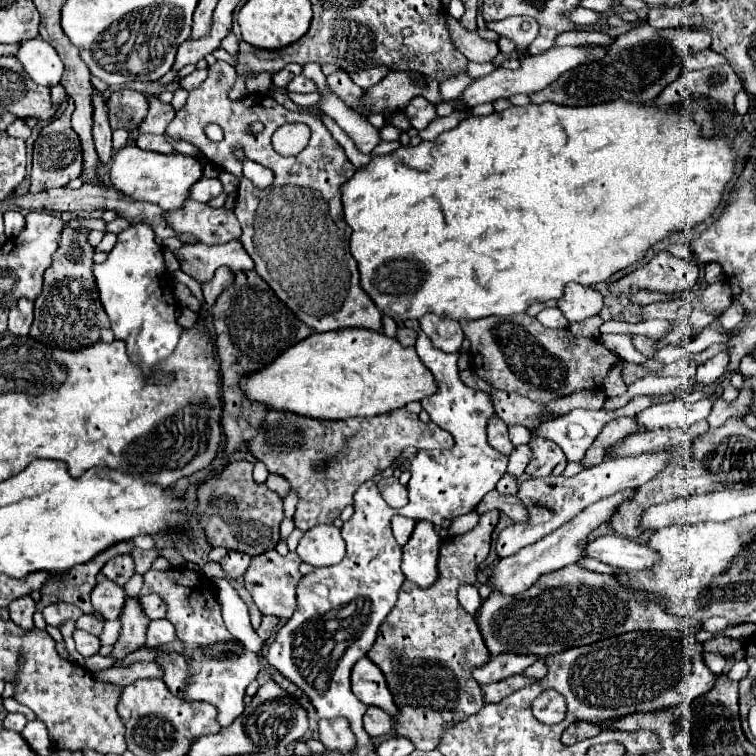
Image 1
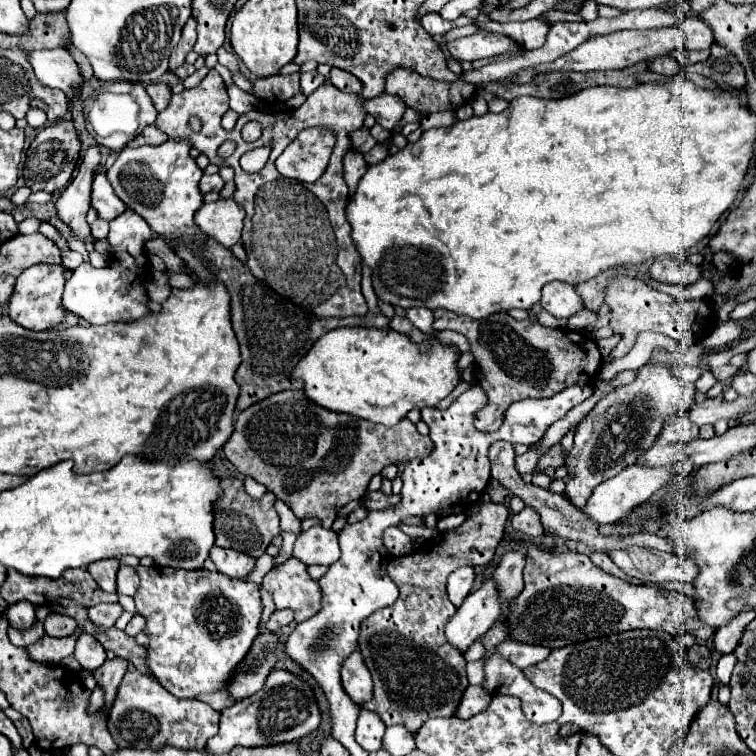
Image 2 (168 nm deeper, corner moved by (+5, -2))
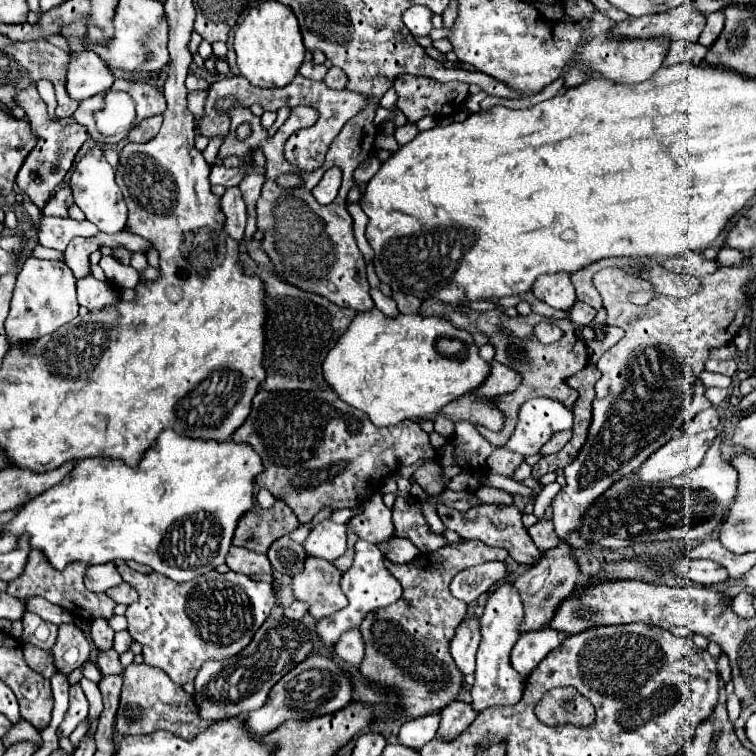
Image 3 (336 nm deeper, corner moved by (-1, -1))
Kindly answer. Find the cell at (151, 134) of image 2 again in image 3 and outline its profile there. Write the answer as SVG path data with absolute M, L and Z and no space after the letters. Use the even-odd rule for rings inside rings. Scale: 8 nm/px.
M154 116L144 120L142 124L138 124L134 130L130 130L128 140L130 142L148 142L154 138L154 134L158 134L162 128L162 116Z

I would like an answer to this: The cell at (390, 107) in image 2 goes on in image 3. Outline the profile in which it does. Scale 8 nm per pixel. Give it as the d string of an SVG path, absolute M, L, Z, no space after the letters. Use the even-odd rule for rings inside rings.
M296 74L296 78L286 84L284 88L258 88L258 86L250 86L250 82L244 76L232 76L232 78L220 78L210 86L210 100L206 100L206 122L198 122L198 130L200 134L204 134L206 138L212 136L226 136L228 128L230 128L230 116L226 112L218 112L214 106L218 100L222 98L234 98L236 102L240 102L240 106L252 106L252 104L260 104L264 110L272 110L276 112L282 106L314 106L320 110L320 120L304 130L298 130L294 134L294 138L290 138L286 142L284 148L284 156L286 160L296 166L298 170L316 170L318 166L324 164L324 156L330 150L330 144L334 142L334 138L338 136L338 132L342 130L342 126L356 114L360 114L366 104L370 102L370 96L364 96L360 92L350 92L350 90L330 90L324 86L324 82L314 82L304 78L302 74Z

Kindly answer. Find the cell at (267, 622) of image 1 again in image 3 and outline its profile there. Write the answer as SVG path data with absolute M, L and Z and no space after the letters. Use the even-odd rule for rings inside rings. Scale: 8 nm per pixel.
M296 600L290 608L284 610L284 616L290 618L290 620L300 620L306 612L308 612L308 606L306 606L304 602L298 602L298 600Z

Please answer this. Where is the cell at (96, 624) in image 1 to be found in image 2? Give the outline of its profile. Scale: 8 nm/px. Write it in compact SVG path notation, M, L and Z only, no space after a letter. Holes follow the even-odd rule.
M76 629L74 637L64 637L64 639L54 639L54 637L44 635L42 639L38 639L32 645L28 645L26 649L28 649L30 659L34 659L38 663L60 665L64 657L74 653L74 643L76 643L78 635L80 635L80 629Z

